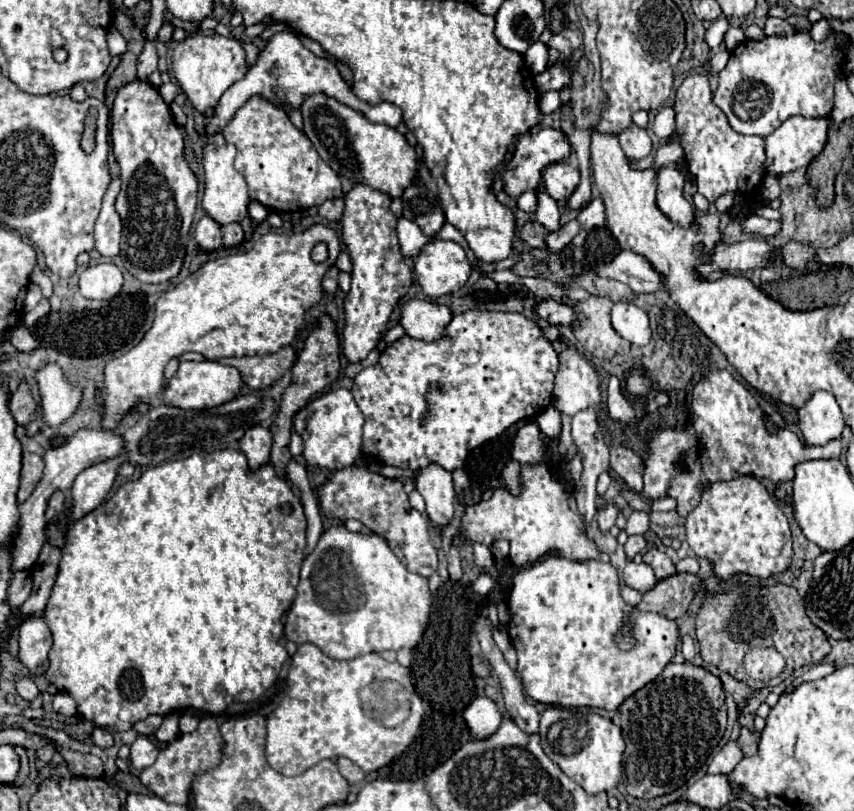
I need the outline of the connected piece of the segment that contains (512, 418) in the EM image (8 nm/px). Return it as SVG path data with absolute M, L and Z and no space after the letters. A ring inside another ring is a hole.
M472 310L472 312L464 312L454 316L454 320L448 324L444 336L436 342L422 342L410 336L402 336L400 340L392 342L382 354L380 360L370 366L364 368L356 378L354 378L354 386L352 386L352 394L354 400L358 404L358 408L364 412L366 416L366 424L364 424L364 450L374 456L378 462L386 464L386 466L394 466L394 468L412 468L412 470L420 470L424 468L424 464L428 464L428 460L436 460L436 464L444 466L446 470L456 470L462 468L466 456L470 450L474 450L476 446L496 438L500 432L504 432L508 426L512 426L514 422L522 420L522 418L534 418L538 414L542 414L550 402L552 402L552 388L554 388L554 376L558 370L558 354L554 352L552 344L542 336L538 324L530 318L526 318L524 314L518 312L488 312L488 310Z

